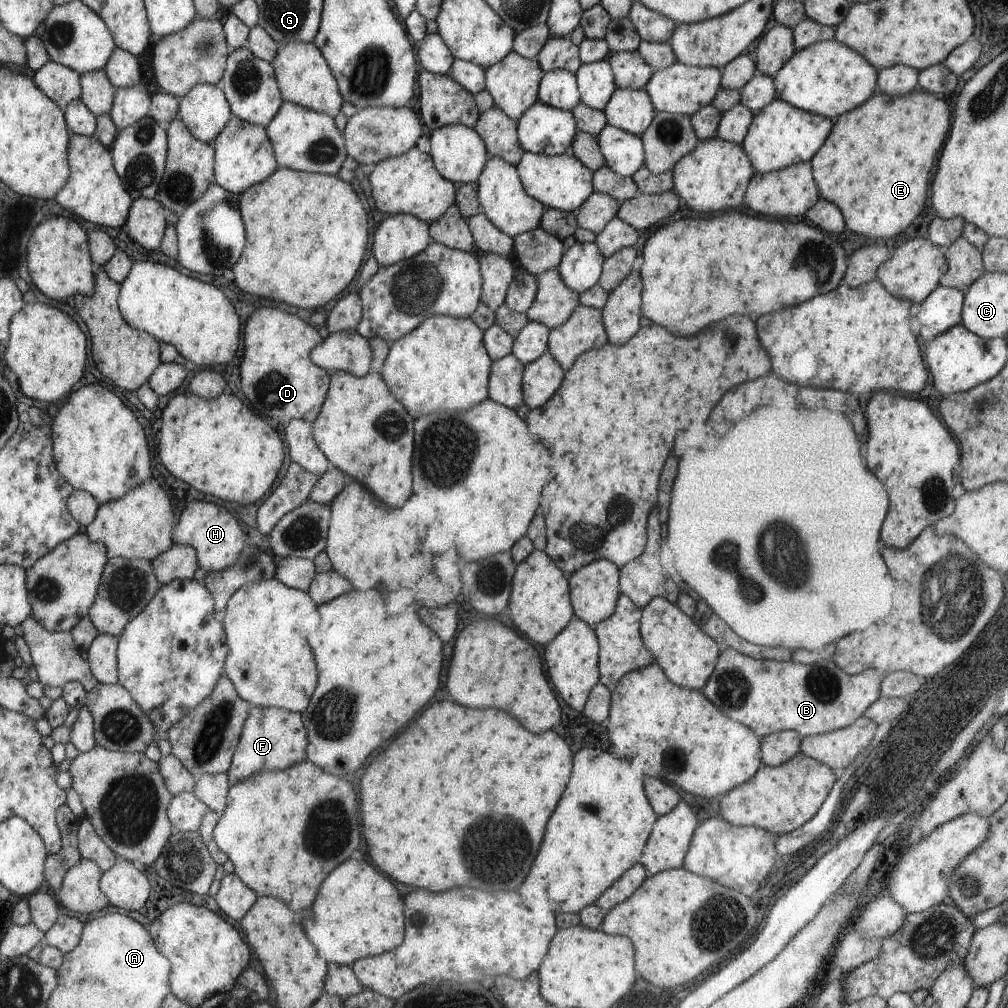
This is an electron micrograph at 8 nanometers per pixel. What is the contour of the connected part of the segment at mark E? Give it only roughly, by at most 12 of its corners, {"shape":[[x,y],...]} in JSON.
{"shape":[[920,86],[834,118],[809,163],[868,242],[924,210],[950,110]]}

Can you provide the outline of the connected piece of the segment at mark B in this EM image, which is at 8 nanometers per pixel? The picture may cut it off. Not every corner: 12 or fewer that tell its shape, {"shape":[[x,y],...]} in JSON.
{"shape":[[727,647],[701,690],[758,738],[823,735],[880,696],[882,671]]}

